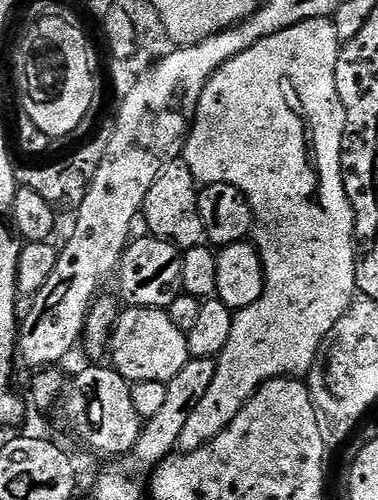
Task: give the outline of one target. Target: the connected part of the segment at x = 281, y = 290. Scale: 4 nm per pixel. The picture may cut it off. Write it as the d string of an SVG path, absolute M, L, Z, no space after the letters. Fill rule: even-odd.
M310 18L284 32L276 32L276 36L260 40L240 56L228 60L210 77L200 96L200 104L194 114L194 120L184 147L184 161L188 164L188 168L192 168L194 179L199 184L212 182L232 184L249 200L250 207L254 210L254 221L258 225L257 229L253 231L252 238L257 245L258 253L262 255L262 265L266 267L266 290L260 296L260 300L256 300L256 304L234 314L232 336L216 359L218 363L216 376L212 380L212 384L208 384L208 392L204 392L200 404L196 404L196 408L192 408L192 416L188 416L188 424L184 424L184 432L180 432L178 437L178 446L183 451L195 450L203 446L204 443L211 442L246 407L249 398L271 378L305 375L310 367L318 361L322 342L328 336L328 332L332 332L336 320L340 320L340 316L344 316L344 312L353 304L356 297L354 209L350 203L350 197L346 194L342 179L342 137L346 127L346 113L344 112L344 104L340 100L340 92L336 88L336 64L338 63L339 49L338 33L333 21L330 18Z

